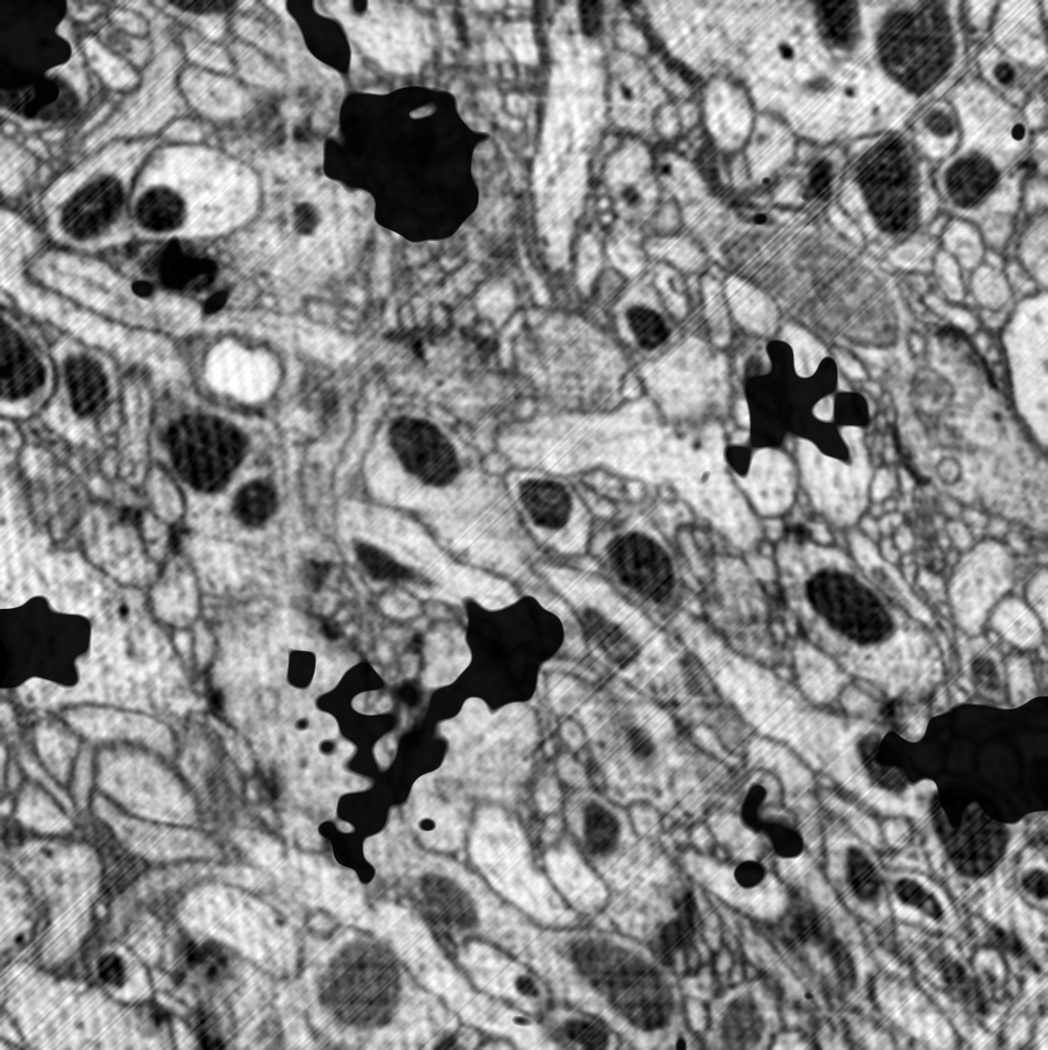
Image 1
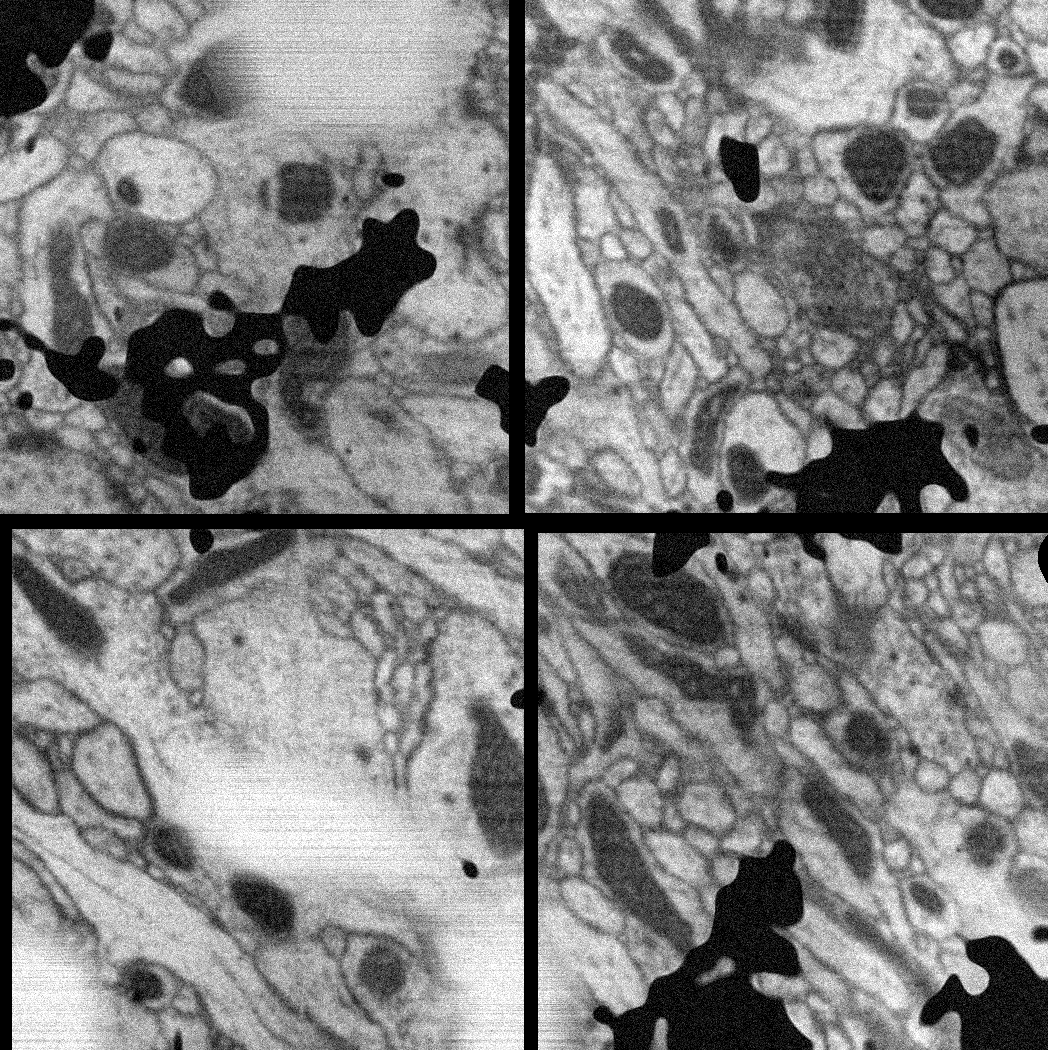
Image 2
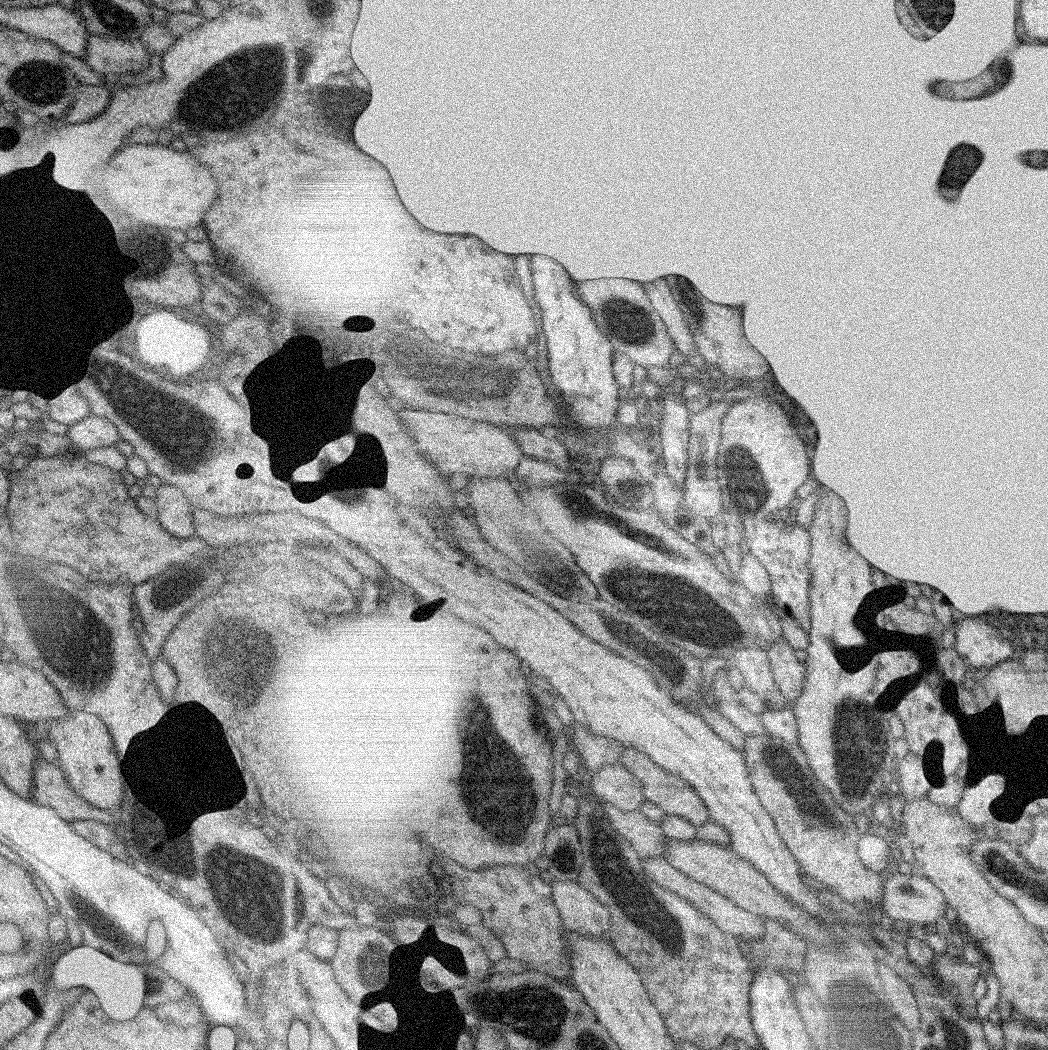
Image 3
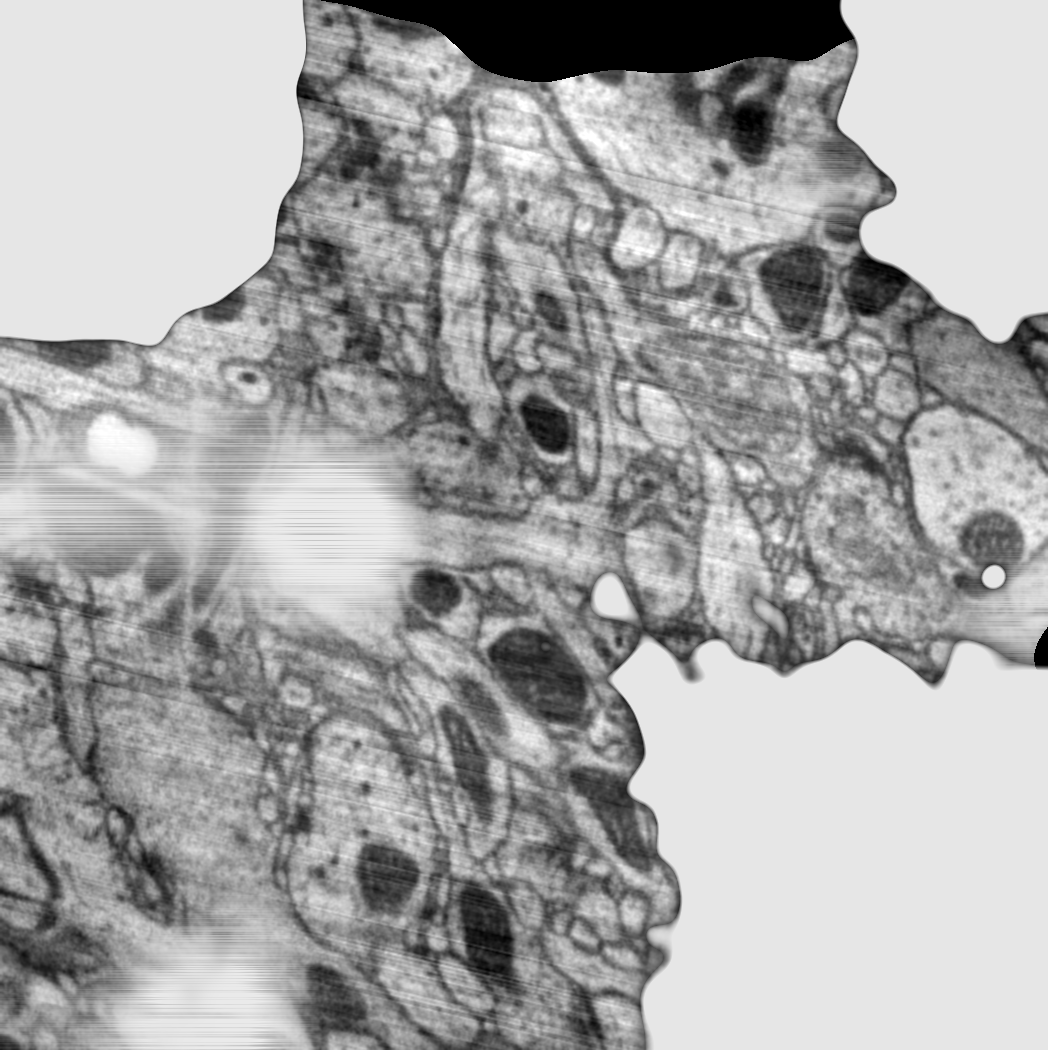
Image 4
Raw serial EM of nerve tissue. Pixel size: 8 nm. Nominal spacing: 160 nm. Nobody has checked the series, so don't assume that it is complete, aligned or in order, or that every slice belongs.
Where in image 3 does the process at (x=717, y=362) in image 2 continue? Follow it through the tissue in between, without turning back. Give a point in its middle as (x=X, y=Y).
(x=662, y=298)

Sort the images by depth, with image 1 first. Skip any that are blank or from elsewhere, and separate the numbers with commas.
1, 4, 2, 3

